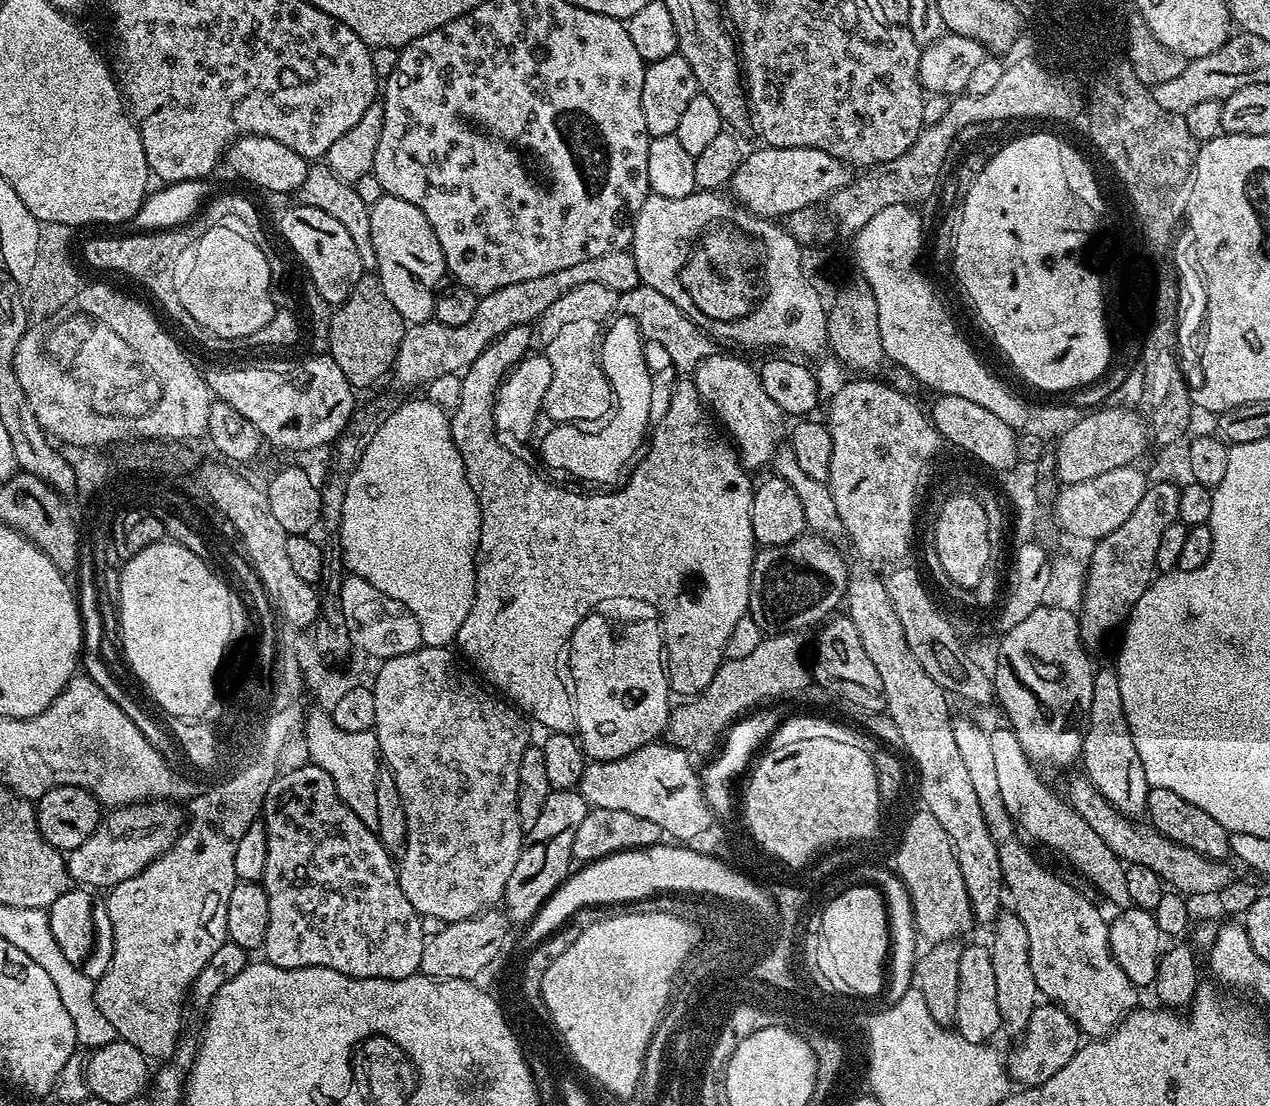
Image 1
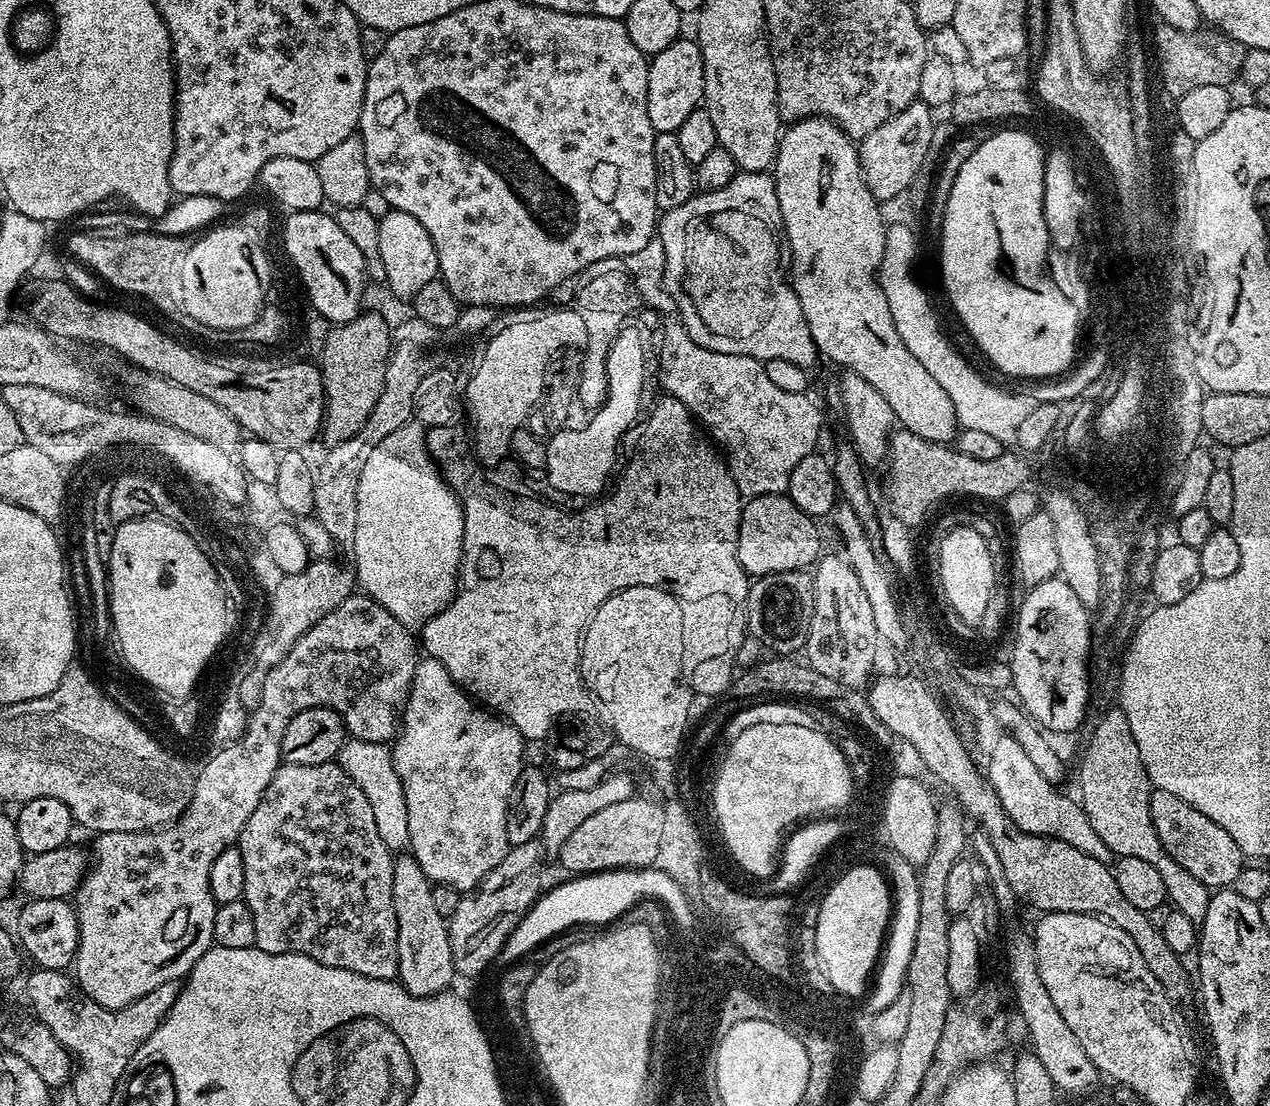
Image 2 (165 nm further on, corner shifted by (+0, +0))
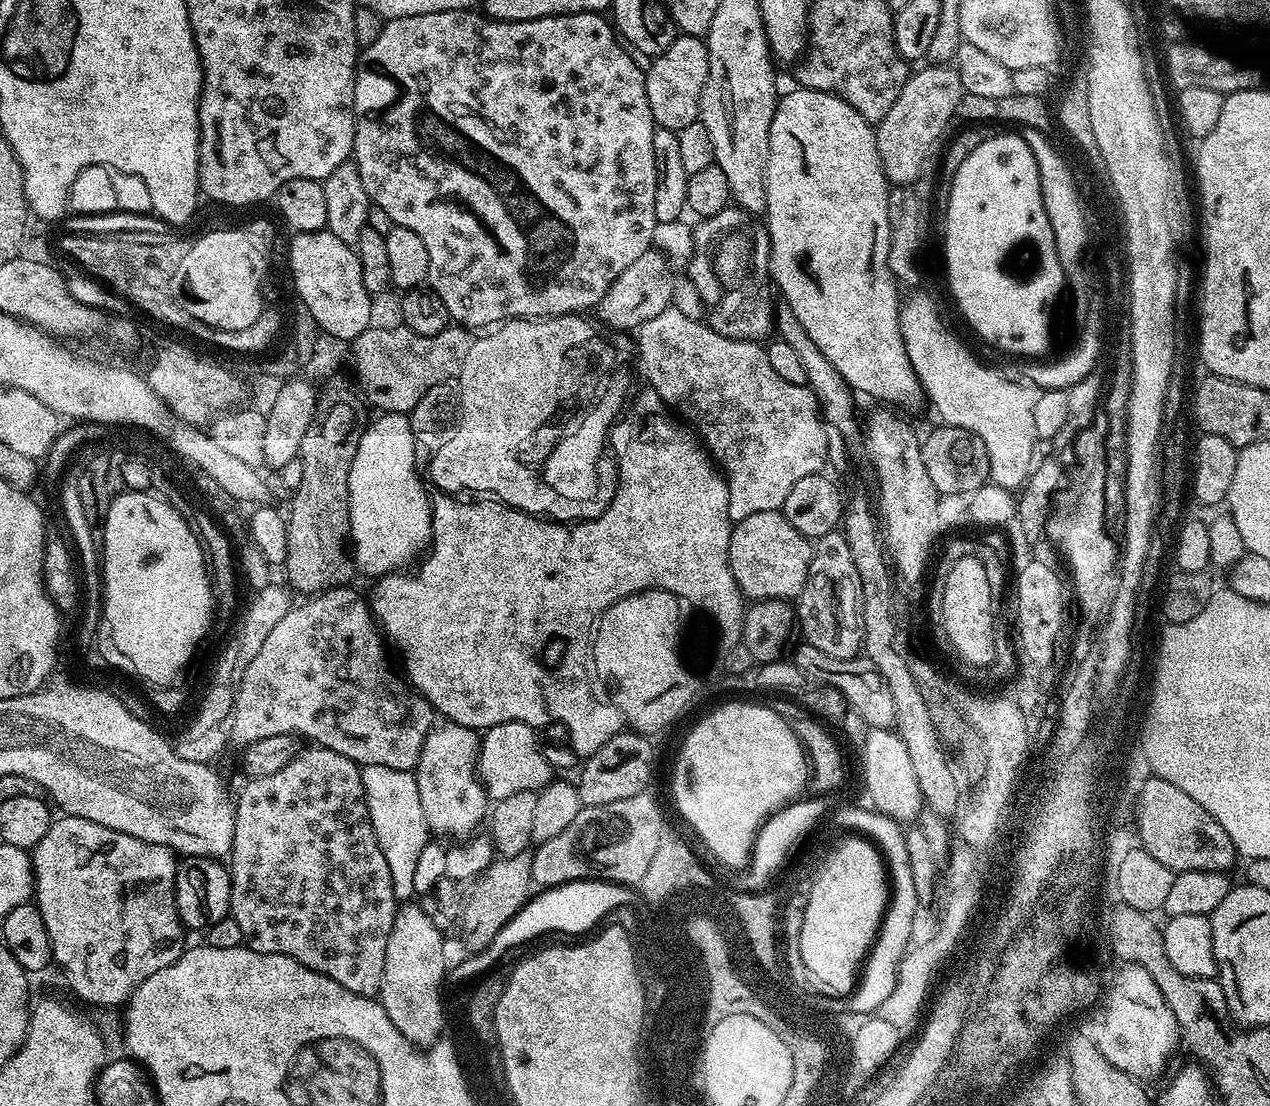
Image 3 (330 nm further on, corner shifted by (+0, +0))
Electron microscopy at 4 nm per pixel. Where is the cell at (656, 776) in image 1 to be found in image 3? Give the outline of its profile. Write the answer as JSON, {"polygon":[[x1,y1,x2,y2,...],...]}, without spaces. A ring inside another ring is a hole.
{"polygon":[[517,720,502,722,483,733,478,771,480,781,484,783,484,788,488,791,489,801,510,798,510,794,519,792,537,793,541,788,552,783,554,779,552,763,546,758,542,740,536,736,539,736,537,729]]}

